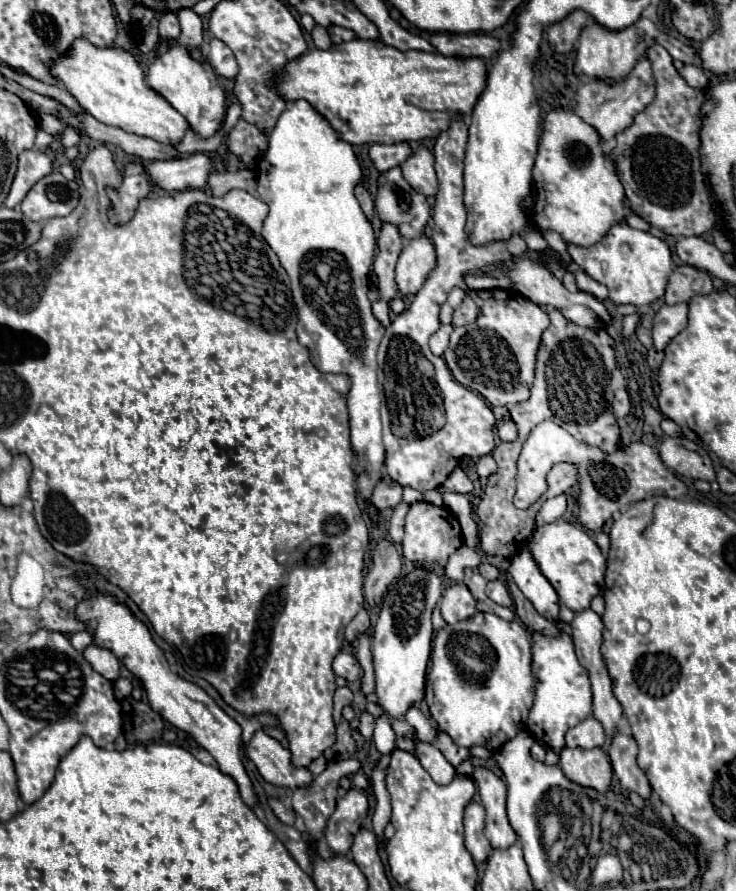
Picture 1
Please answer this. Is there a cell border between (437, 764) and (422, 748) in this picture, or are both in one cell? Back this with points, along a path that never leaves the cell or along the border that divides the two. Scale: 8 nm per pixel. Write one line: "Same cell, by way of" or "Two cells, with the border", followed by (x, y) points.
Same cell, by way of (433, 754)

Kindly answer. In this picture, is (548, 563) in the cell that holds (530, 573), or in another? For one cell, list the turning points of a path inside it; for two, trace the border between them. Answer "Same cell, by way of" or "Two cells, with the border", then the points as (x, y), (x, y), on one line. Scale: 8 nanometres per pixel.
Two cells, with the border (525, 547), (531, 550), (537, 565), (539, 565), (539, 569), (541, 569), (541, 573), (553, 585), (553, 589), (559, 595), (560, 605)

